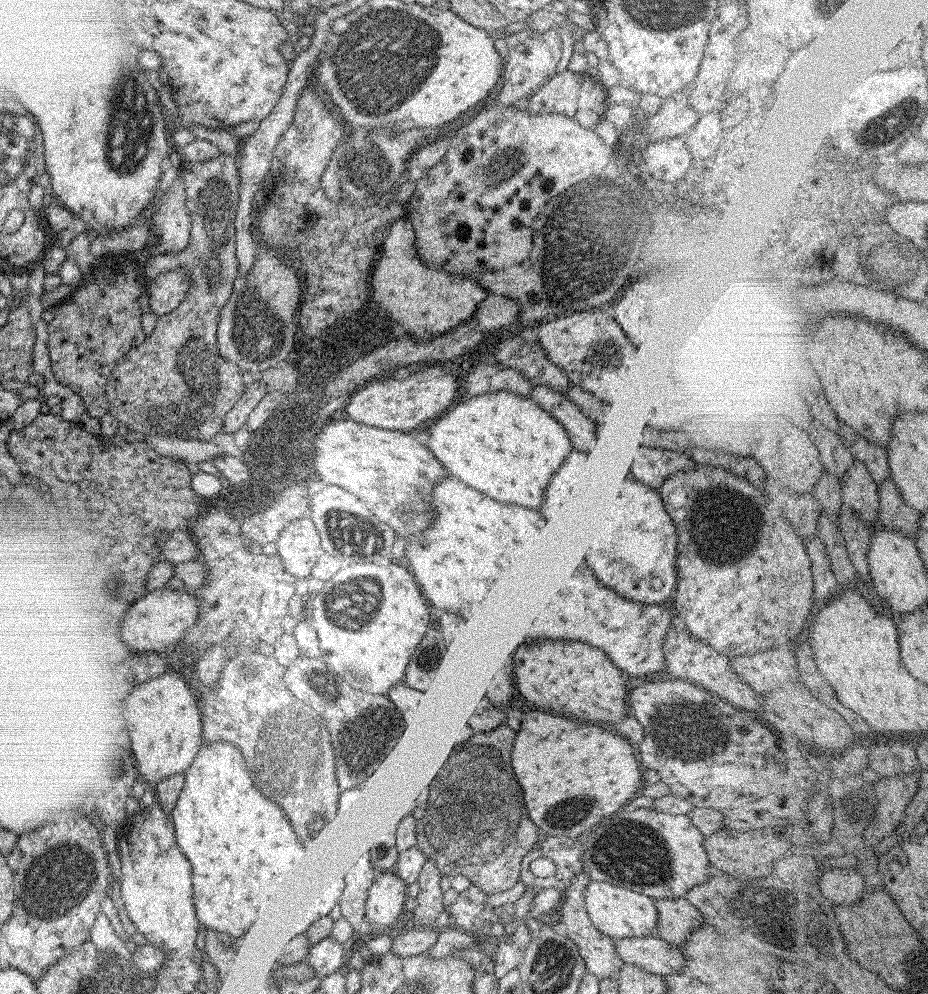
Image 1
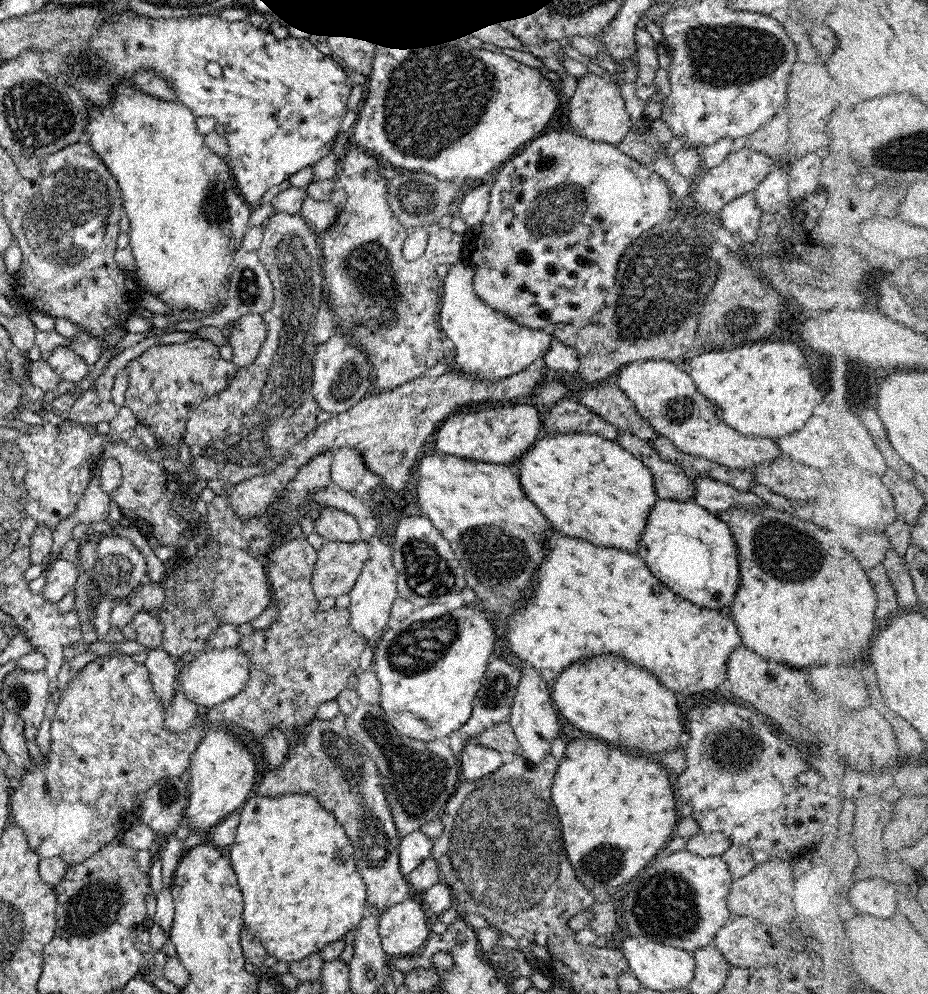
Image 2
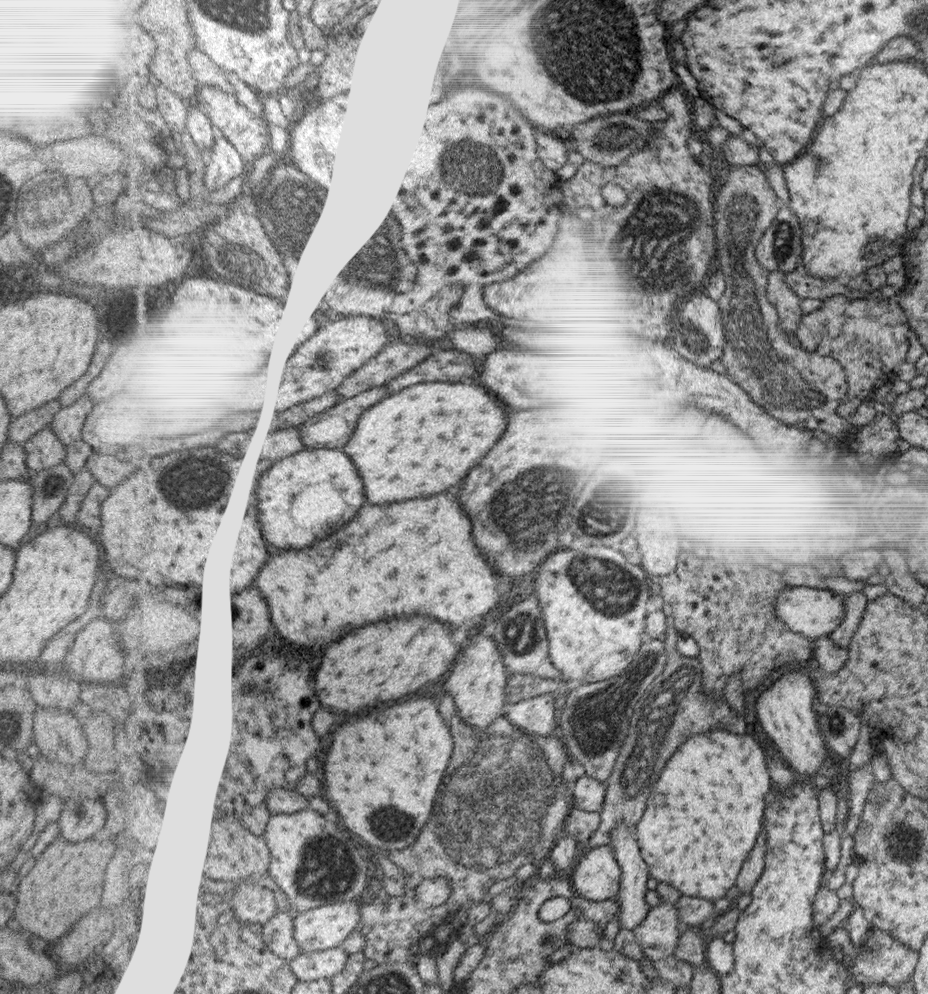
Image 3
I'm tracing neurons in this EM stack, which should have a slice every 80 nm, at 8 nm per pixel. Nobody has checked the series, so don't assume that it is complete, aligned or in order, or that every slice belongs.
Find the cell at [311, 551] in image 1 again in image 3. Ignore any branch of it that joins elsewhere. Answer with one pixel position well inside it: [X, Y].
[658, 537]

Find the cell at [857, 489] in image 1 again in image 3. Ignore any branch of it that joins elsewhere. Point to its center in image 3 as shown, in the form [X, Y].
[42, 451]

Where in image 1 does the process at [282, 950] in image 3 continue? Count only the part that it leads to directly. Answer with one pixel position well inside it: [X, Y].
[676, 916]

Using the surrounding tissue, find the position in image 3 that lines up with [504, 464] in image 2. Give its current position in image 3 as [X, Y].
[525, 406]

